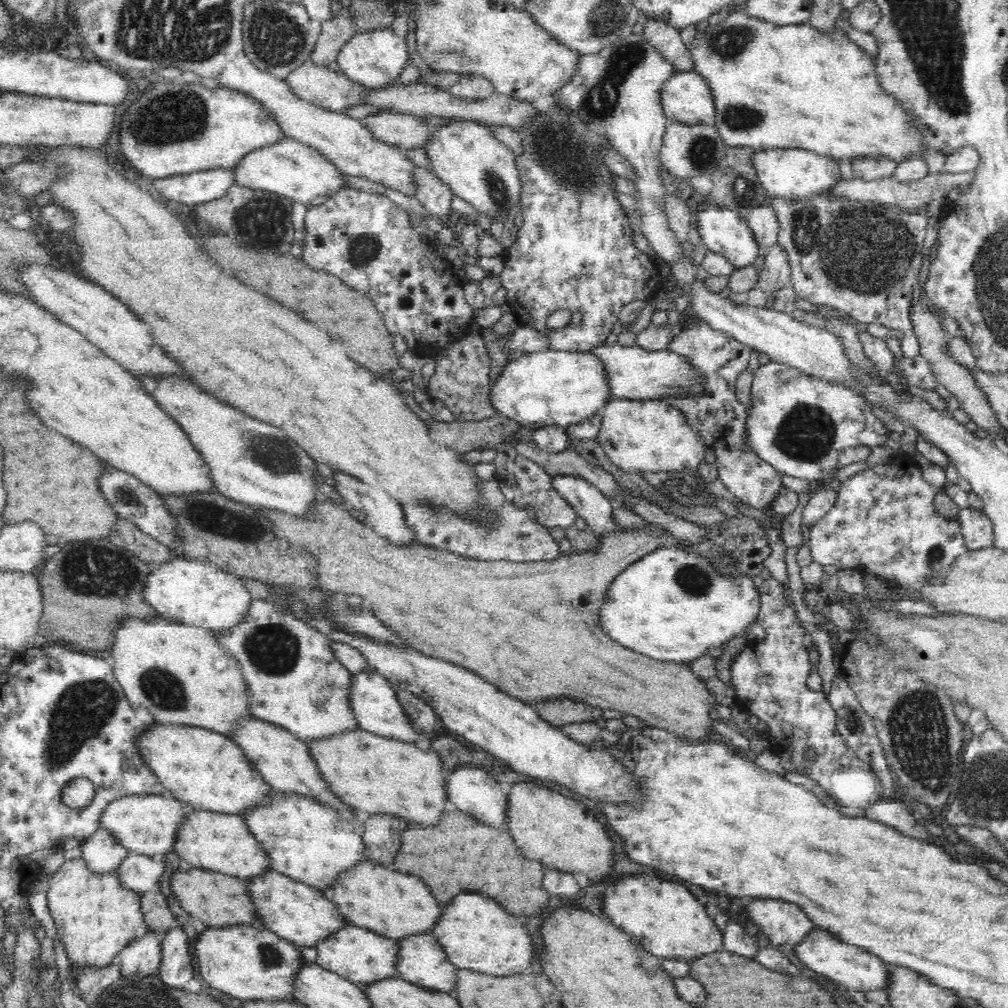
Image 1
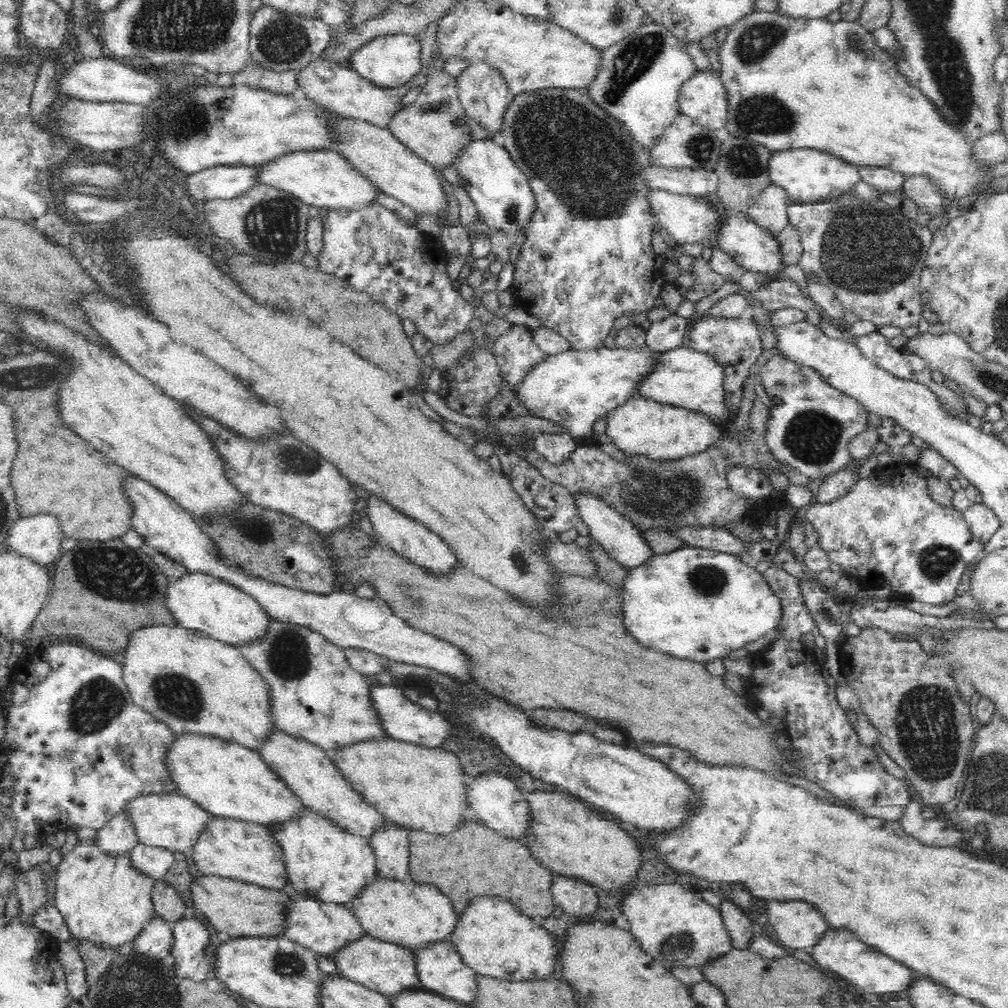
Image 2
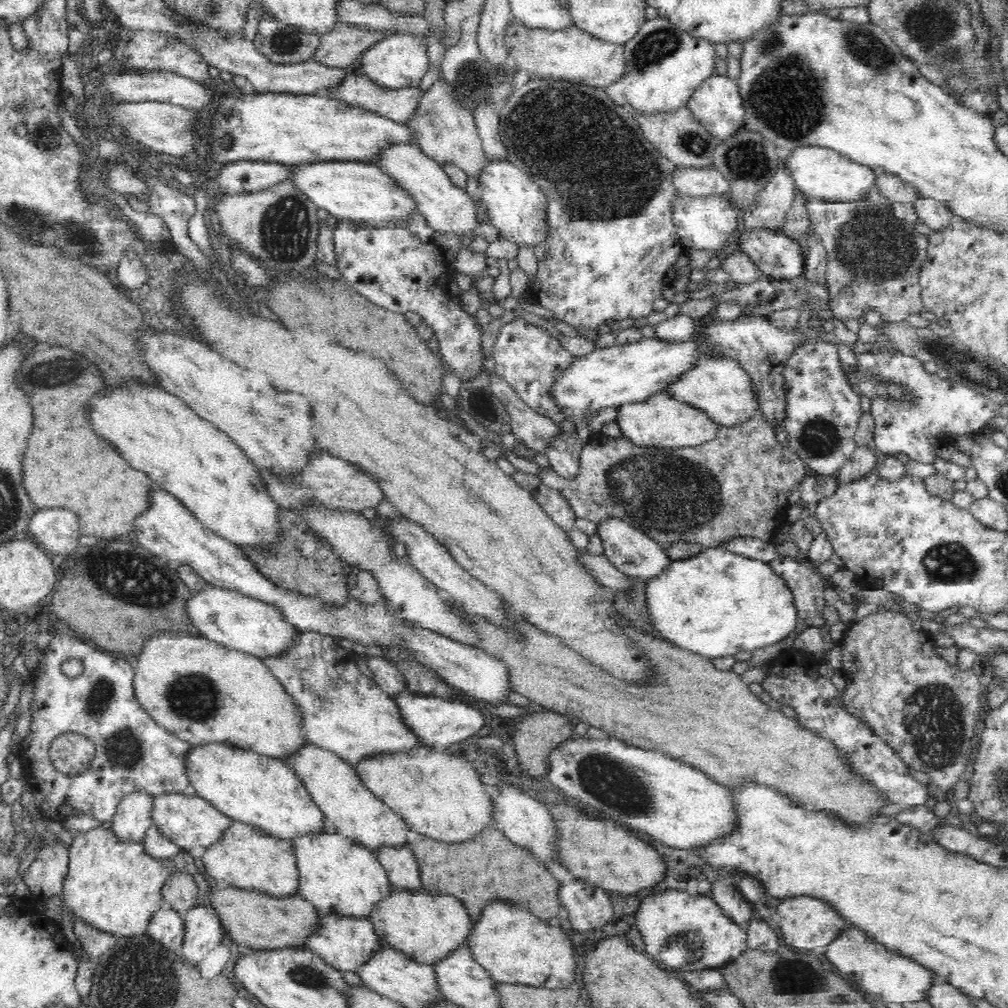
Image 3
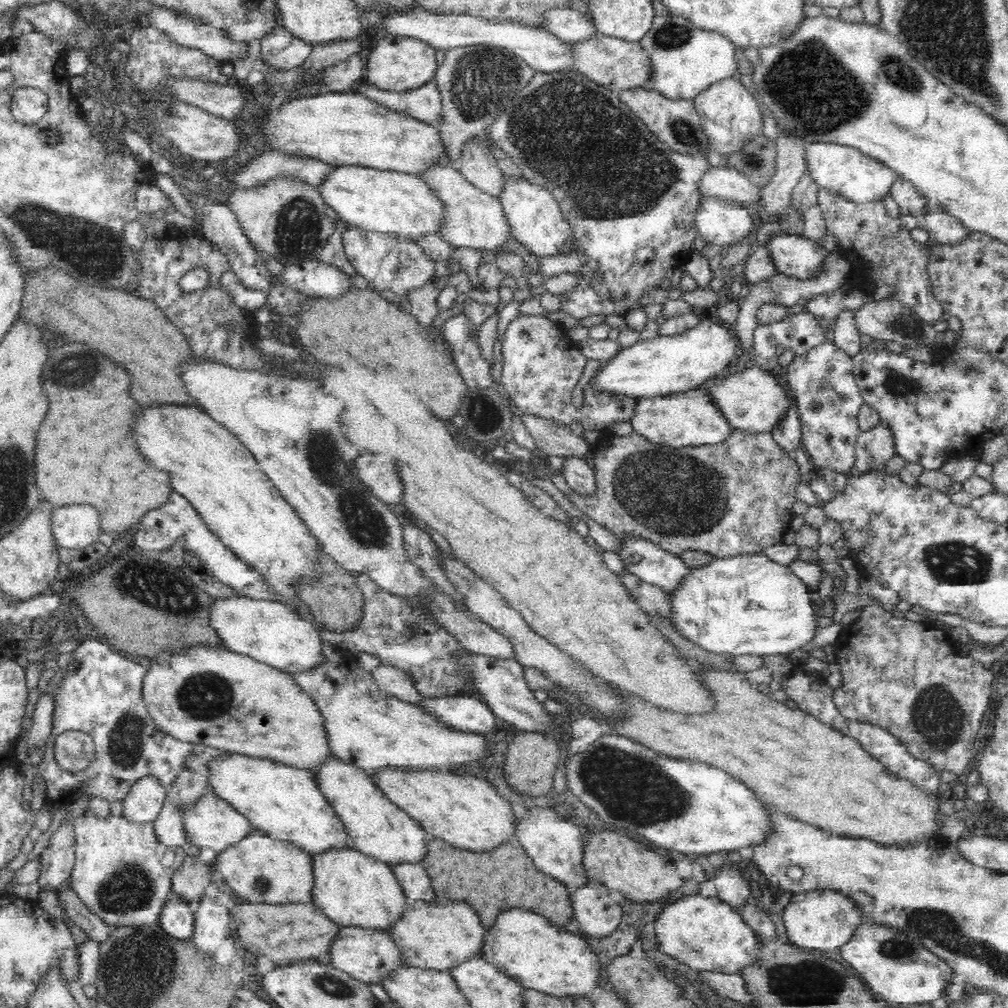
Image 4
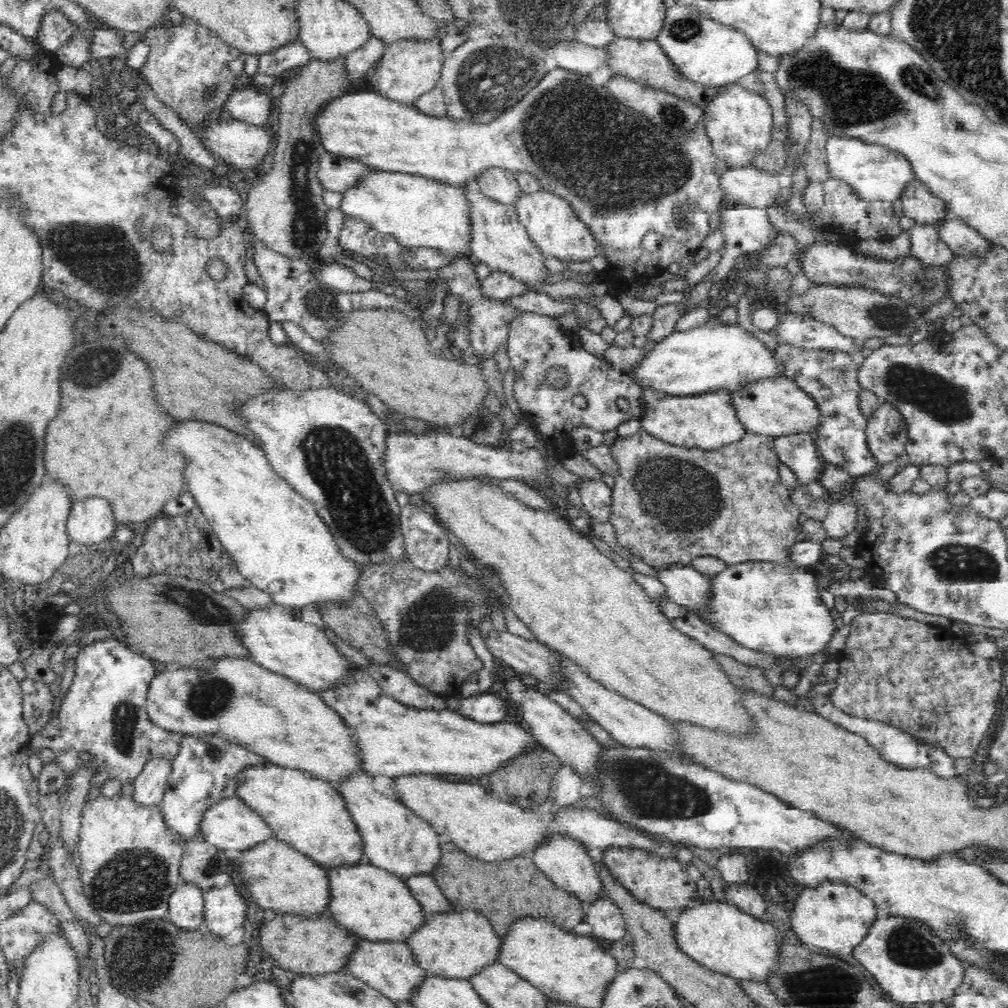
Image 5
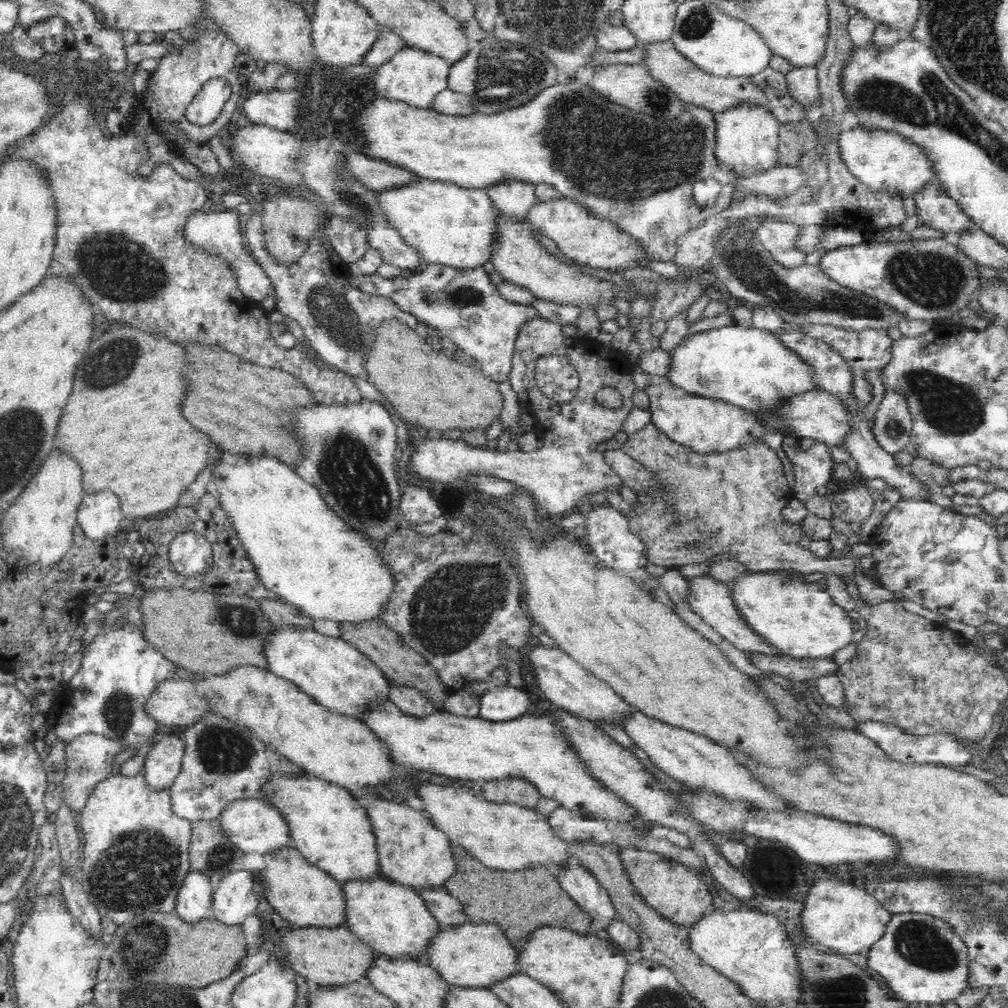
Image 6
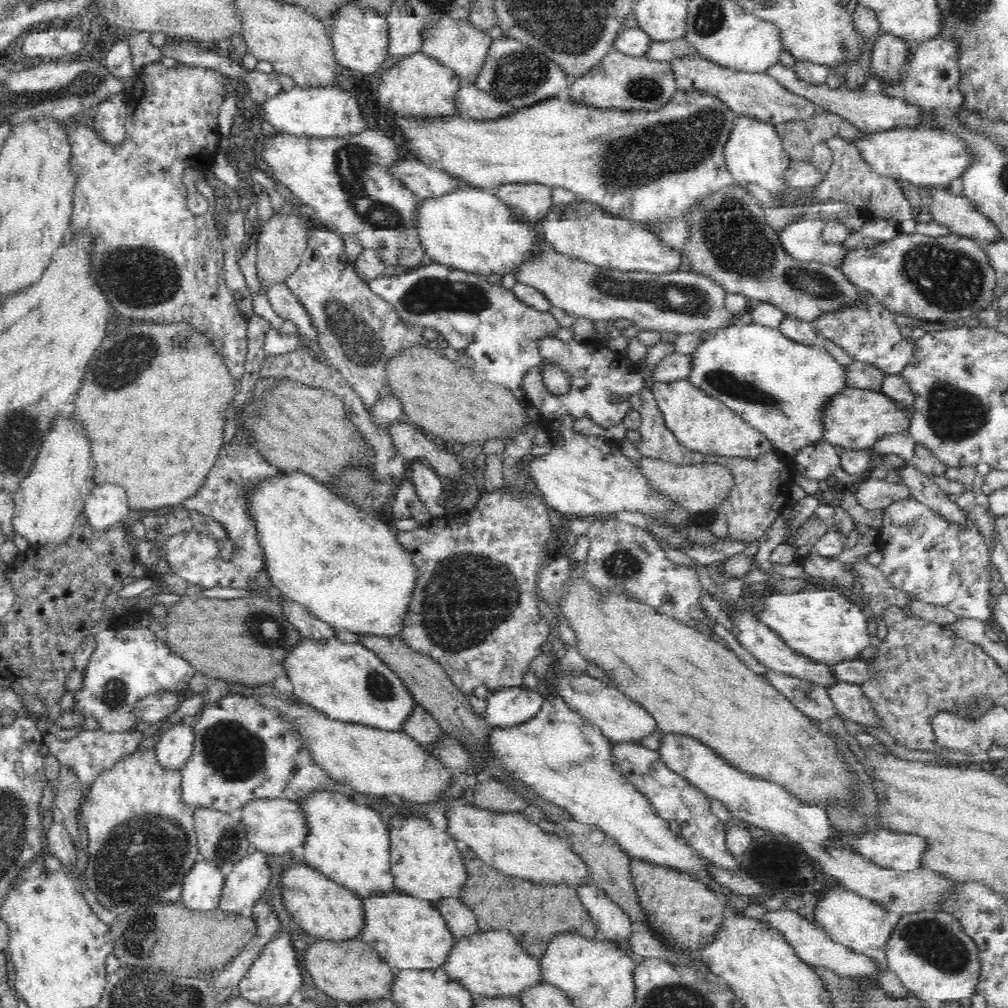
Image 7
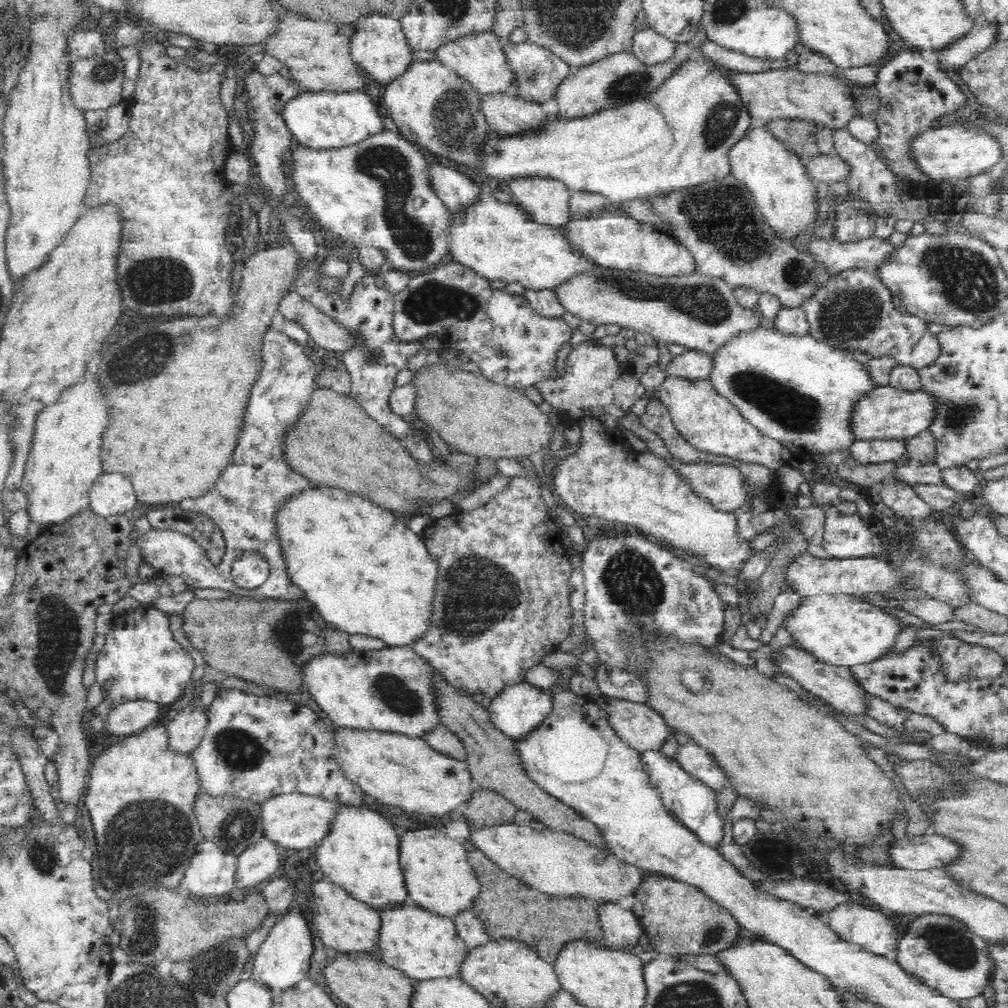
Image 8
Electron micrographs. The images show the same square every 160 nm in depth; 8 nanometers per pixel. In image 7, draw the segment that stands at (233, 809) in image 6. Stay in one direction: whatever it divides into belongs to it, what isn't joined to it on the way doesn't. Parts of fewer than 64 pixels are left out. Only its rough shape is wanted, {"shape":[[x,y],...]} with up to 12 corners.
{"shape":[[251,800],[239,813],[248,840],[287,854],[311,833],[300,800]]}

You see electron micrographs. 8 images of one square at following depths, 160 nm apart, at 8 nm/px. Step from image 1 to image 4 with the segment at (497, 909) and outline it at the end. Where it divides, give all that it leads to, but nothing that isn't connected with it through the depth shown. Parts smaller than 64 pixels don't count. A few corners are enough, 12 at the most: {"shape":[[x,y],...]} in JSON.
{"shape":[[520,908],[482,957],[527,989],[588,999],[602,964],[588,937]]}

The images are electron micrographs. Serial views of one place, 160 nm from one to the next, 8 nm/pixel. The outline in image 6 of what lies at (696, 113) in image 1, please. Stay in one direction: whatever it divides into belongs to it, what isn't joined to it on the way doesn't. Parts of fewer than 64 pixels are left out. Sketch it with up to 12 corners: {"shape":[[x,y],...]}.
{"shape":[[752,104],[718,113],[717,159],[748,178],[780,165],[780,123]]}

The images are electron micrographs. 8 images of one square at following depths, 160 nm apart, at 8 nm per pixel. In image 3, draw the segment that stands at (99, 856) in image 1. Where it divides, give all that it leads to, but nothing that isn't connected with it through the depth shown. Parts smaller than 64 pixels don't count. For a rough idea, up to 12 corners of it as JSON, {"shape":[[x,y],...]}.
{"shape":[[146,790],[124,796],[110,827],[125,841],[142,841],[154,825]]}

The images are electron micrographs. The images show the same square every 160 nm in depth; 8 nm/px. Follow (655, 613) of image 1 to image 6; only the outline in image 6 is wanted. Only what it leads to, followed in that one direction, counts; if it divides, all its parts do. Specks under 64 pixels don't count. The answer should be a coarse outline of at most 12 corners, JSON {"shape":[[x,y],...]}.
{"shape":[[776,571],[729,584],[762,639],[830,659],[854,622],[817,581]]}

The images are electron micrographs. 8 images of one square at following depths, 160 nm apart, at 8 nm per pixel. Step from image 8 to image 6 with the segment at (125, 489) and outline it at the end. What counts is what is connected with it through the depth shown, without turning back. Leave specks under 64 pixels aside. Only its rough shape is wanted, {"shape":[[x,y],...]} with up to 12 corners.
{"shape":[[110,490],[83,497],[77,523],[88,537],[120,534],[125,518]]}

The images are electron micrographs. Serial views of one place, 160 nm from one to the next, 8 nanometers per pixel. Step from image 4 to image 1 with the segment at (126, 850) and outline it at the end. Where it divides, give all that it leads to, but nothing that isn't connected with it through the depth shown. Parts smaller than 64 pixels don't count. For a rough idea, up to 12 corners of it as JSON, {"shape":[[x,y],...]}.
{"shape":[[84,857],[49,876],[73,972],[104,968],[147,929],[140,891]]}

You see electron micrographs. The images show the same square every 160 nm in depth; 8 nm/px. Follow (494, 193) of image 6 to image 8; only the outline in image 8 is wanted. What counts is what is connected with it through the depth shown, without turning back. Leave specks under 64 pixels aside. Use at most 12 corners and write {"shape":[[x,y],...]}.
{"shape":[[541,176],[508,181],[512,200],[531,220],[565,226],[571,188]]}

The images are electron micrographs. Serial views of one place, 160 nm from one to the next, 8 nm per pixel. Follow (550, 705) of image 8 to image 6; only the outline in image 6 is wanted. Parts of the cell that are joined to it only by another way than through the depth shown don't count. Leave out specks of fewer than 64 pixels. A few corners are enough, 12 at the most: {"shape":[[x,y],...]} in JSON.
{"shape":[[492,686],[480,696],[479,715],[502,723],[528,714],[530,694]]}

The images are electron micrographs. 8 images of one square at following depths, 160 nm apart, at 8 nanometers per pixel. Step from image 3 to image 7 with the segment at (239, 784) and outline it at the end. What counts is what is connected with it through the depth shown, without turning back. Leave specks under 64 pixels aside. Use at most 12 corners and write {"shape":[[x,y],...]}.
{"shape":[[300,799],[307,865],[361,899],[398,891],[370,802]]}

